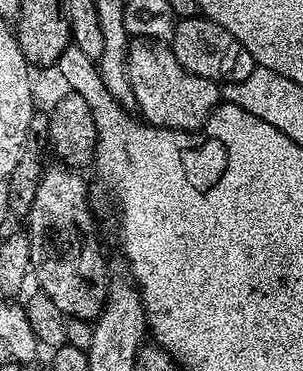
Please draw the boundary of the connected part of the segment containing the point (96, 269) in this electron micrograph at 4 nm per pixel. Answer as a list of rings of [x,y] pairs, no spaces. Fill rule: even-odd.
[[[48,166],[43,171],[36,195],[33,197],[31,211],[25,218],[25,234],[31,240],[31,273],[36,277],[36,286],[52,298],[63,315],[93,321],[107,299],[109,274],[103,261],[103,247],[99,244],[99,235],[95,232],[95,223],[91,220],[91,203],[87,200],[87,183],[78,170],[70,166]]]

